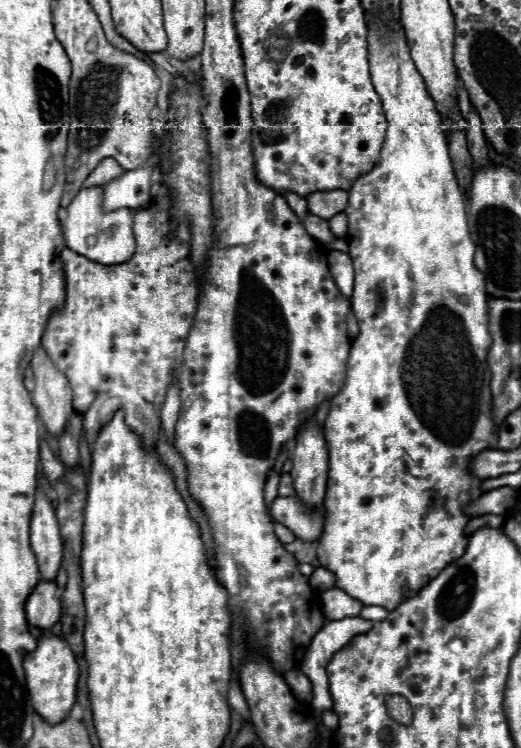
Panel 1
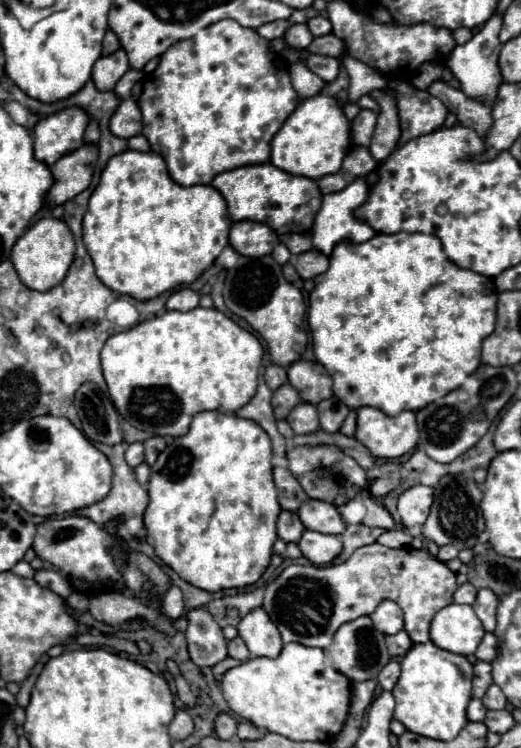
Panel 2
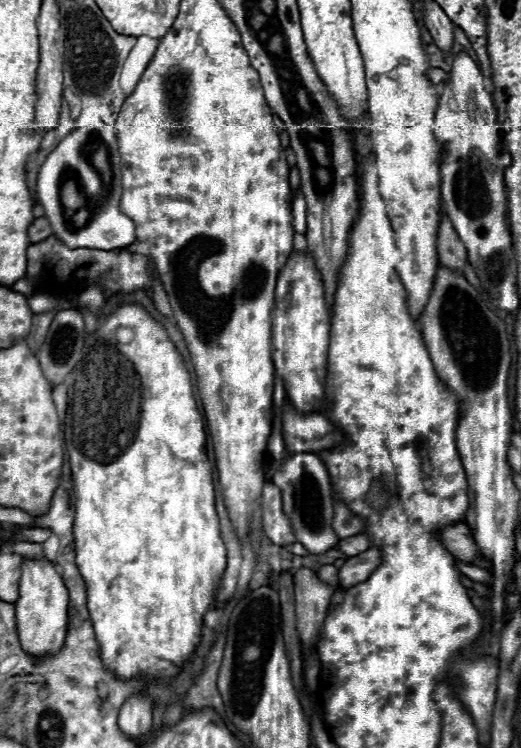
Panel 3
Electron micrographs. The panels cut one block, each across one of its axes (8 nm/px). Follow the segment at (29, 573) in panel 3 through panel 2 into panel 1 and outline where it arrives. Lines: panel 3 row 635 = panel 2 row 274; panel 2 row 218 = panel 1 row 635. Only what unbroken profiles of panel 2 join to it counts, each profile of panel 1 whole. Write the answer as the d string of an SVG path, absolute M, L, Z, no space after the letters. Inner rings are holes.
M42 630L38 646L24 658L24 672L34 710L48 722L62 722L76 702L78 664L74 652L70 650L70 644L62 636L54 636L52 632Z

